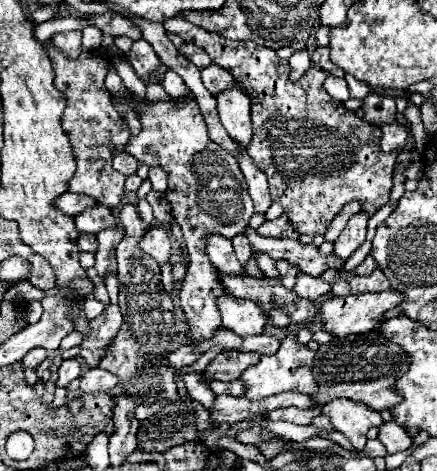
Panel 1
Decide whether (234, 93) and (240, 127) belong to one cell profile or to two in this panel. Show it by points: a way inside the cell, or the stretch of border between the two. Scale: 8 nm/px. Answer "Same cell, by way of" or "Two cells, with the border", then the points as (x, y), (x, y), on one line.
Same cell, by way of (237, 111)

